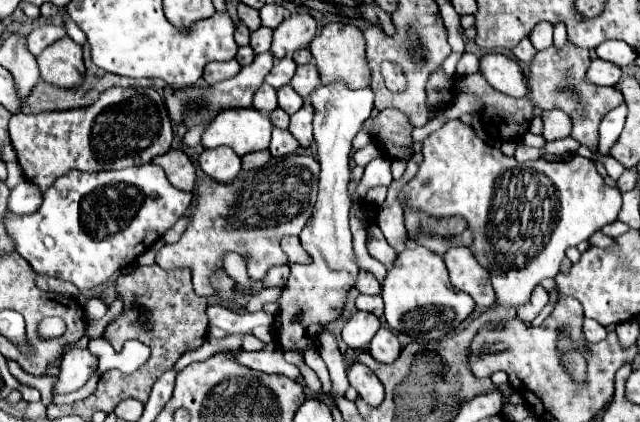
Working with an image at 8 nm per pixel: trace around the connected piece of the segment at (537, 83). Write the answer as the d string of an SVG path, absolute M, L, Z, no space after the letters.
M565 43L561 49L549 47L543 51L537 51L537 55L531 61L531 73L529 73L529 99L537 109L561 109L565 111L571 121L571 137L591 149L597 151L597 139L599 139L599 121L601 117L619 107L623 103L623 93L615 87L599 87L589 85L587 81L587 69L591 65L591 57L587 49L581 49L573 43Z

